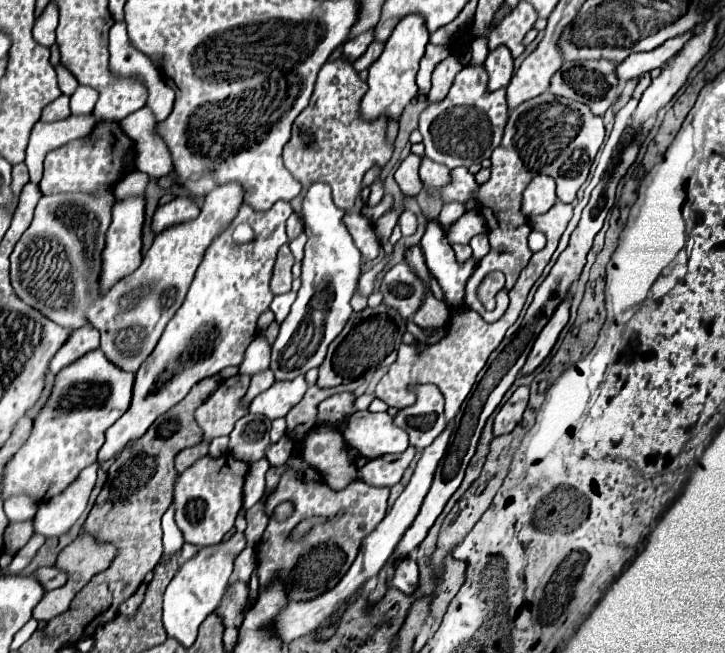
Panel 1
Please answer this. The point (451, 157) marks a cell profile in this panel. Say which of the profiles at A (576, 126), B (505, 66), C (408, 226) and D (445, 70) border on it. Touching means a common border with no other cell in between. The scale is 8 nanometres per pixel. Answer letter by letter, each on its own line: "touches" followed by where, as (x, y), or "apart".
A: touches (502, 134)
B: touches (488, 80)
C: apart
D: touches (448, 90)

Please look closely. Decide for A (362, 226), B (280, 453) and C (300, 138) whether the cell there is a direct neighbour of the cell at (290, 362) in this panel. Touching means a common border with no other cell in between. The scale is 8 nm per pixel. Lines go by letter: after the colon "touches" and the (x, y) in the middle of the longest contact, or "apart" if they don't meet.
A: touches (352, 238)
B: apart
C: touches (331, 198)

